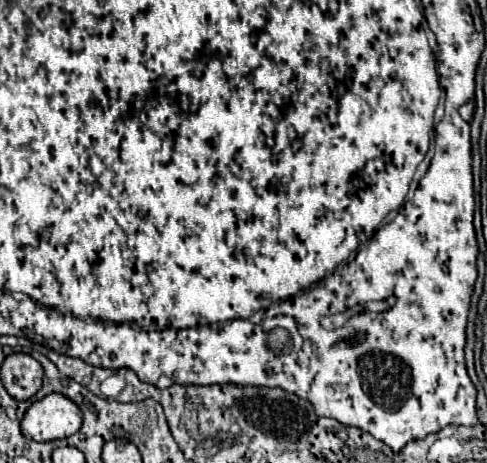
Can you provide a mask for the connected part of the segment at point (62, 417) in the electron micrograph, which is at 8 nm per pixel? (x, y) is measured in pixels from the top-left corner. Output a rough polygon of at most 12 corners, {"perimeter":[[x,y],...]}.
{"perimeter":[[64,394],[34,402],[22,432],[38,442],[66,438],[82,410]]}

